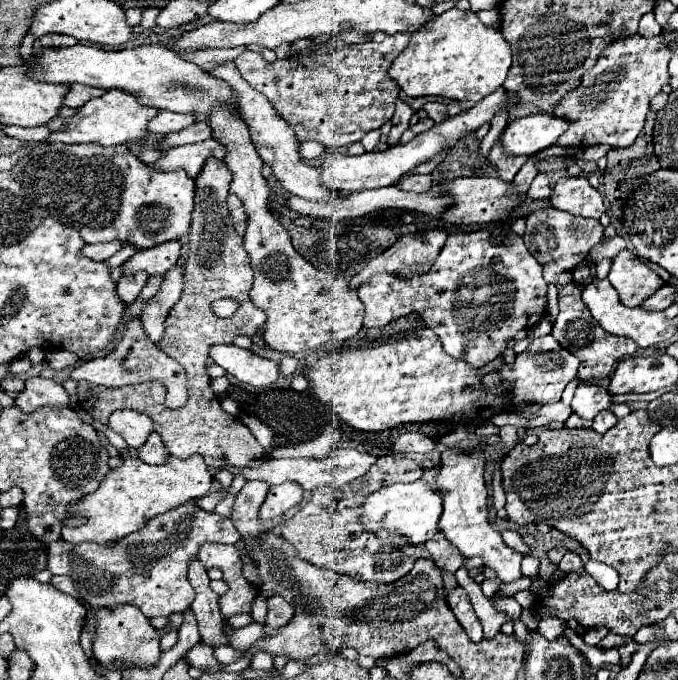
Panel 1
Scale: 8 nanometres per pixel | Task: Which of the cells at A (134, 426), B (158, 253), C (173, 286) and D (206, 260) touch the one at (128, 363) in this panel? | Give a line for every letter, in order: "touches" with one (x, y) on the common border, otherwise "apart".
A: apart
B: apart
C: touches (146, 332)
D: touches (152, 381)

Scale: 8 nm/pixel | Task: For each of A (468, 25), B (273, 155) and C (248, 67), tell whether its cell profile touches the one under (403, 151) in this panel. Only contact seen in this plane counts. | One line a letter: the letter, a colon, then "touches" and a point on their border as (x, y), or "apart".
A: touches (488, 94)
B: touches (323, 183)
C: touches (334, 150)

